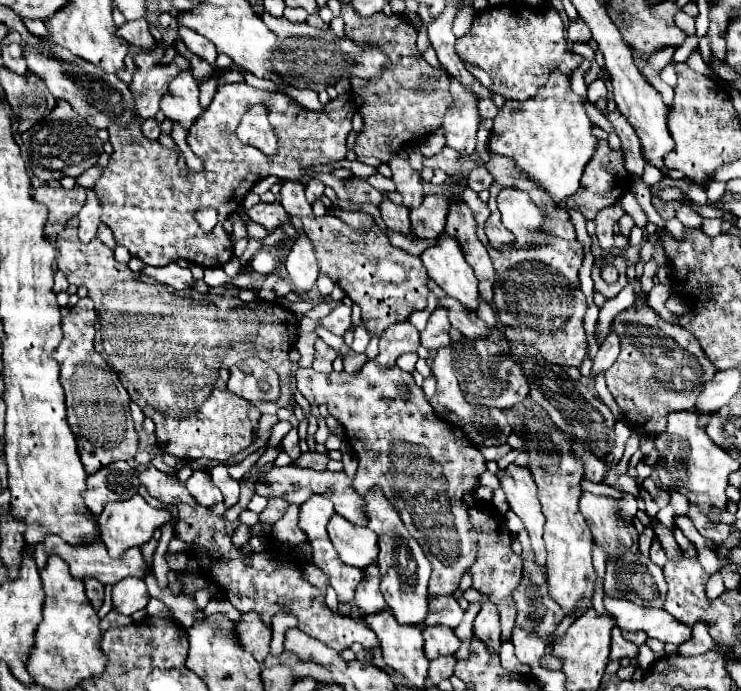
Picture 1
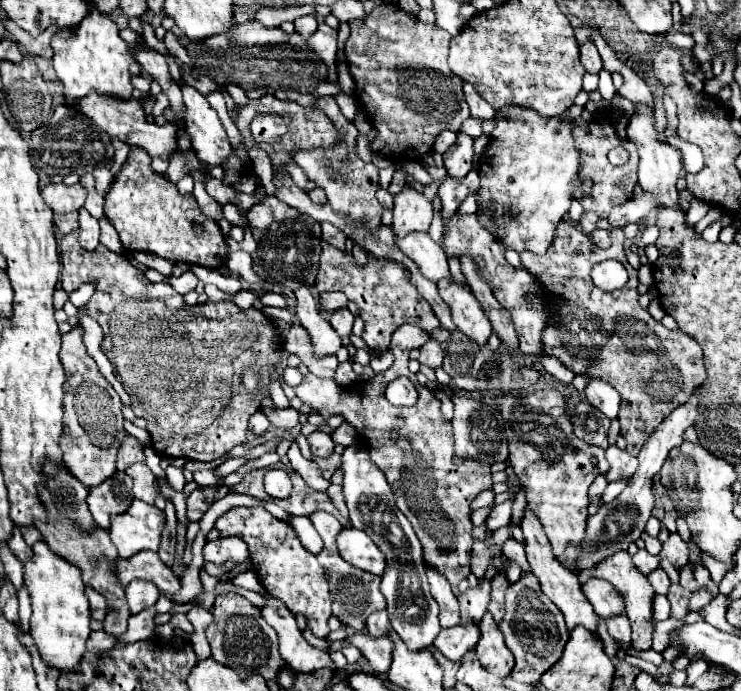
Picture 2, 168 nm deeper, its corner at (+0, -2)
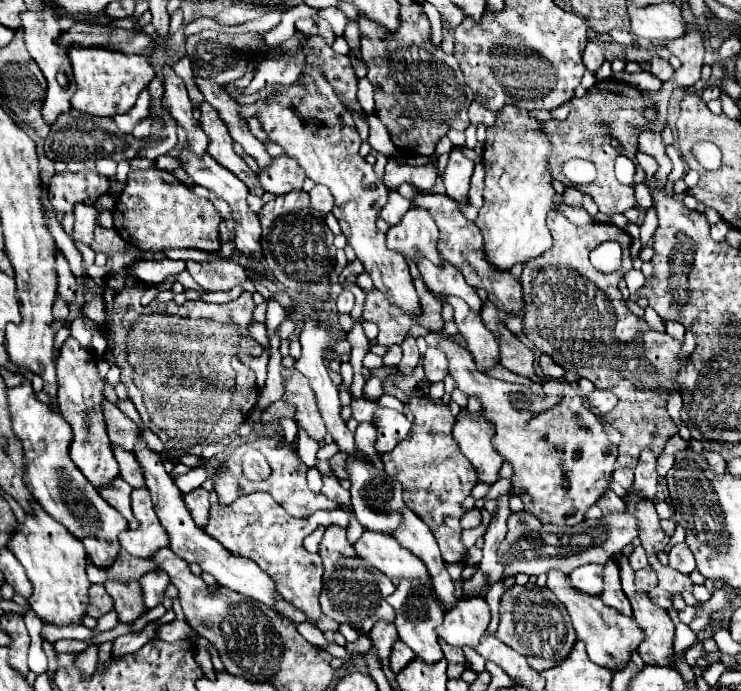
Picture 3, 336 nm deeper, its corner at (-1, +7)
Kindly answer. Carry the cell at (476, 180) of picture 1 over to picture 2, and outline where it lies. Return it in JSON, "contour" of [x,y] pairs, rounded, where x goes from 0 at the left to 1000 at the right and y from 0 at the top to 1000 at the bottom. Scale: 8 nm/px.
{"contour":[[[682,153],[671,159],[671,182],[660,197],[660,208],[646,234],[646,258],[649,275],[644,278],[646,295],[646,321],[657,330],[668,344],[679,347],[684,359],[695,365],[719,365],[735,368],[746,350],[746,339],[752,324],[762,315],[771,295],[771,275],[781,269],[776,260],[781,246],[781,217],[776,214],[771,177],[760,177],[757,171],[730,171],[725,162],[703,153]]]}

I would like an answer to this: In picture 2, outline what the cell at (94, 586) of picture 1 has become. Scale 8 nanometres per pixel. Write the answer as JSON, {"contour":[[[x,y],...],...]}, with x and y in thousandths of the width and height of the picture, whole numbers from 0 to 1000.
{"contour":[[[117,848],[117,865],[120,865],[120,871],[123,871],[123,891],[126,891],[128,897],[139,897],[142,889],[144,889],[142,865],[139,865],[134,857],[128,857],[123,848]]]}

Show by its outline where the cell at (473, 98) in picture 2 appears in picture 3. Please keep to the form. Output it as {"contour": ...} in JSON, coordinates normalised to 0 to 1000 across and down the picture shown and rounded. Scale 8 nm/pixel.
{"contour":[[[637,146],[634,158],[632,158],[632,166],[634,166],[634,175],[637,178],[653,178],[653,181],[667,181],[667,161],[656,158],[653,152],[648,152],[645,146]]]}

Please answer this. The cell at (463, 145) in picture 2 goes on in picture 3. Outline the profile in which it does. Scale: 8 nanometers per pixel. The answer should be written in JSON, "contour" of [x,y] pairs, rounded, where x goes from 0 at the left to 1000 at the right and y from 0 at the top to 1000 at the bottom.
{"contour":[[[613,213],[605,230],[605,242],[599,247],[599,271],[602,282],[618,288],[621,294],[629,294],[629,274],[634,268],[640,236],[626,227],[621,213]]]}

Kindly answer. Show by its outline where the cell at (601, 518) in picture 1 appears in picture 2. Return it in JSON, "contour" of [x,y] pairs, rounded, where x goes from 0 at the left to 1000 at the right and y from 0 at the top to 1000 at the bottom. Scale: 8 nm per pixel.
{"contour":[[[833,799],[825,808],[819,808],[816,813],[806,816],[806,822],[781,831],[784,842],[791,842],[792,836],[814,836],[814,839],[825,842],[825,848],[843,865],[843,883],[849,897],[852,897],[852,906],[854,906],[854,938],[857,941],[876,941],[881,912],[884,912],[884,903],[881,903],[881,865],[884,865],[884,857],[881,857],[881,851],[873,839],[873,834],[865,831],[854,819],[852,805],[846,799]]]}

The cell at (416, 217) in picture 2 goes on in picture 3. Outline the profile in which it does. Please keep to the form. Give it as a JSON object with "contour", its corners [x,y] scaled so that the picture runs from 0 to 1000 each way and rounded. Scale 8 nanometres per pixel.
{"contour":[[[556,297],[545,311],[543,320],[524,331],[521,352],[526,360],[553,372],[561,378],[561,363],[567,363],[575,375],[586,384],[594,384],[594,366],[588,360],[591,352],[591,329],[580,314],[578,302]]]}

